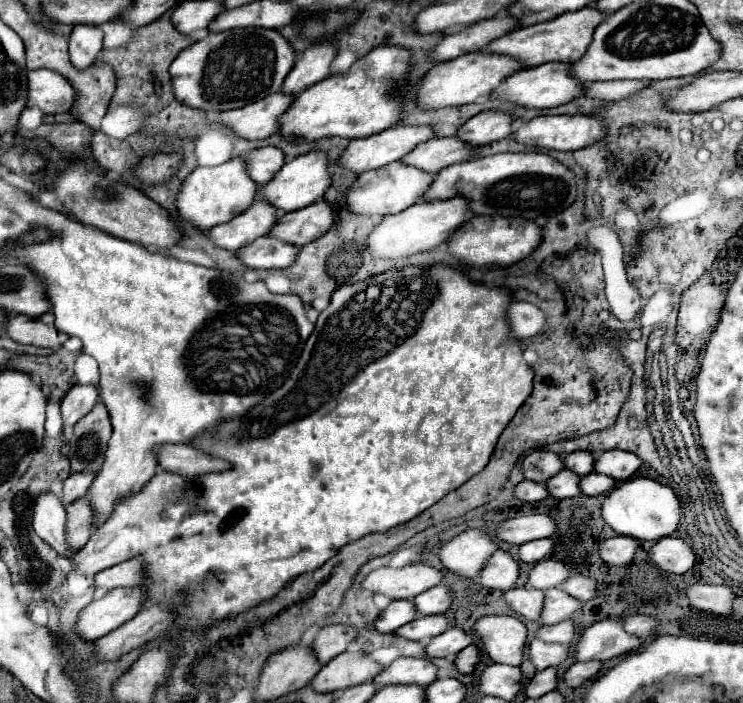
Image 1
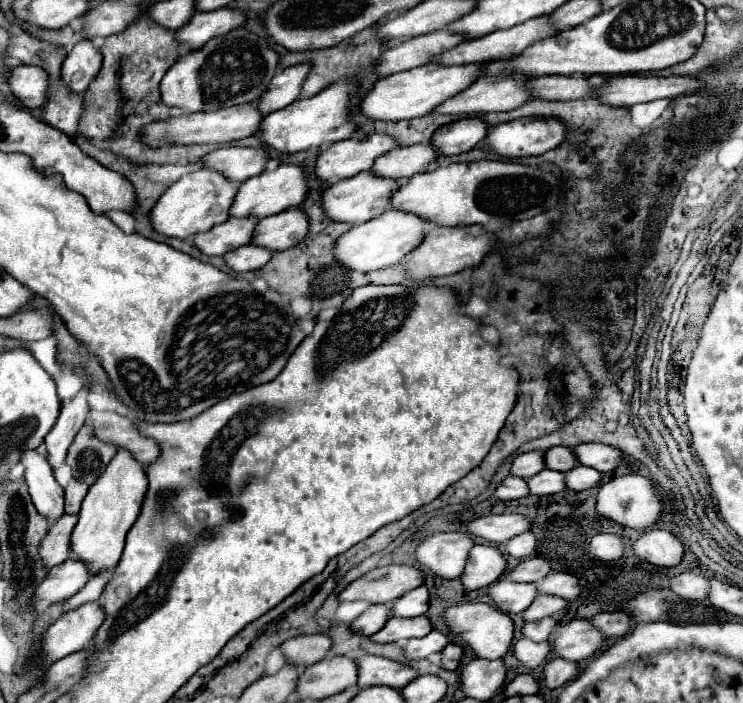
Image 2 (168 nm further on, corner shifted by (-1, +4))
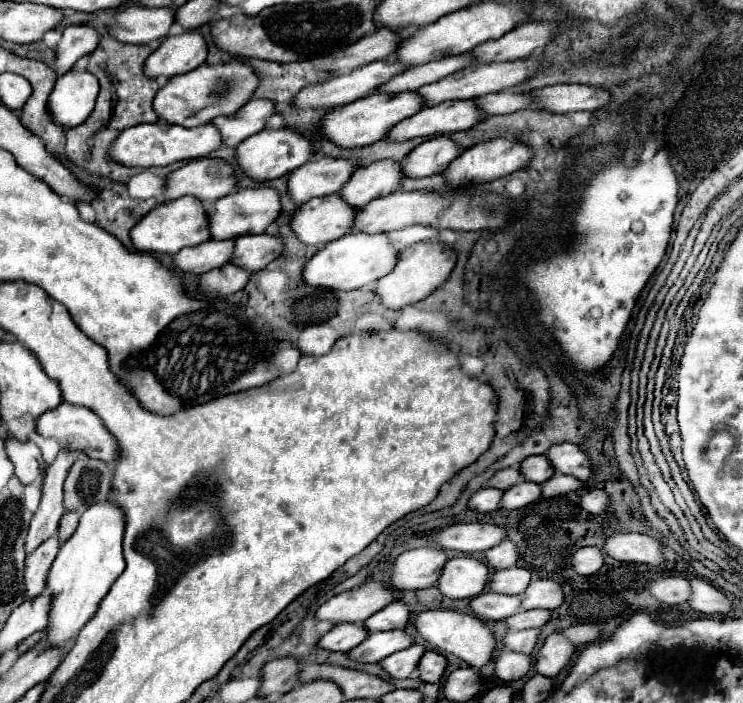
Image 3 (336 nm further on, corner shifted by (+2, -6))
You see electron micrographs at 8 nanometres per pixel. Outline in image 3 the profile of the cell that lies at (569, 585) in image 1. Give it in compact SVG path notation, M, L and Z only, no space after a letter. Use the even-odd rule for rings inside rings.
M536 579L522 595L522 609L558 609L564 603L564 591L556 581Z

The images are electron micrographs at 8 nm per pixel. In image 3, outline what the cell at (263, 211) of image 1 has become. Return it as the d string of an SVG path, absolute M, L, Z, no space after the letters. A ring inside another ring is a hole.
M210 239L208 243L200 243L200 247L184 247L180 253L176 253L174 263L182 271L202 275L210 269L222 267L230 259L232 259L232 239L228 241Z

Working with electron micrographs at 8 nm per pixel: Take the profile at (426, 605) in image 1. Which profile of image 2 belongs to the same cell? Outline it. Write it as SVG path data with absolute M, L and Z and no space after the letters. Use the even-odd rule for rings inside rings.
M421 585L401 595L391 605L391 615L393 617L419 617L419 615L425 615L427 607L429 607L429 593L427 593L427 587Z

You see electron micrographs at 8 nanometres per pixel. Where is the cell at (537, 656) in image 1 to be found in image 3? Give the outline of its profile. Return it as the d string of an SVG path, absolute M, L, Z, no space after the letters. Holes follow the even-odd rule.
M502 651L496 657L496 675L502 681L516 681L526 677L526 673L532 669L532 657L516 651Z

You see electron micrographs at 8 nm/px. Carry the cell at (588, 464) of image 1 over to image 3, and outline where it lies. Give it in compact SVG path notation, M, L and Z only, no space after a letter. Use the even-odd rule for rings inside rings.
M534 455L530 459L524 459L520 463L520 471L526 481L534 481L534 483L544 483L554 475L552 465L548 463L546 455Z

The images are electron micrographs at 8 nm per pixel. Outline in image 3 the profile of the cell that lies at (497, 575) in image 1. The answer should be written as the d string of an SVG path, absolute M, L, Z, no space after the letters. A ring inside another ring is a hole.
M454 557L444 565L438 579L438 589L450 599L472 599L482 593L490 577L490 569L484 561L474 557Z

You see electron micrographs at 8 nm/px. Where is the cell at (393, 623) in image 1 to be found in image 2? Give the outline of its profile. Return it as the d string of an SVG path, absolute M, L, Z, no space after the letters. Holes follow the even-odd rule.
M371 605L367 611L363 611L349 627L355 633L363 635L373 635L379 629L383 629L385 621L389 619L389 607L387 605Z

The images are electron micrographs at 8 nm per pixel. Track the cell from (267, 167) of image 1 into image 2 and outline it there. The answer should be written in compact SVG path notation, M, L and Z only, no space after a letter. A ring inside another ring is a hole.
M221 147L211 153L207 153L201 163L207 169L213 169L227 177L229 181L247 181L249 177L255 177L263 171L267 163L267 151L265 149L253 149L253 147Z

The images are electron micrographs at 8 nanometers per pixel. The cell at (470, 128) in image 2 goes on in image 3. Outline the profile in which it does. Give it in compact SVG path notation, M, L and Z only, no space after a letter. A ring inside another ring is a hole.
M446 135L426 139L402 163L404 175L406 177L430 177L430 175L442 173L448 167L448 163L452 163L460 153L462 149Z

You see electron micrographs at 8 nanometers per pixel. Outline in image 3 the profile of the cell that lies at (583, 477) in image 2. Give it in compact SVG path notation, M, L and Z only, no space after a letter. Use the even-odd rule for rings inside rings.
M556 473L552 479L542 483L542 497L550 499L550 497L558 497L558 495L566 495L572 491L582 489L584 483L580 479L572 479L570 475L560 475Z

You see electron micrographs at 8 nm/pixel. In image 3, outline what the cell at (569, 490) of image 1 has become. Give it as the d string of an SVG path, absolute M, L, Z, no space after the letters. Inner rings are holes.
M520 481L514 487L504 491L502 509L522 509L522 507L526 507L538 499L542 499L540 485L536 485L532 481Z

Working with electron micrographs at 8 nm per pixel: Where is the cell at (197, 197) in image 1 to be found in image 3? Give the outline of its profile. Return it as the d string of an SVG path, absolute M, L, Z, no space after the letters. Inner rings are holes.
M190 195L172 199L172 201L164 201L164 203L156 205L144 219L140 219L140 223L132 229L130 237L138 251L176 255L184 247L200 245L210 239L210 223L208 223L206 207L204 207L204 203L200 203L200 199L192 199Z

